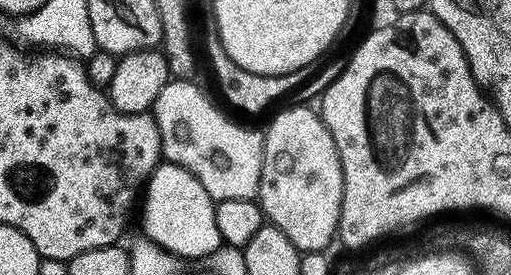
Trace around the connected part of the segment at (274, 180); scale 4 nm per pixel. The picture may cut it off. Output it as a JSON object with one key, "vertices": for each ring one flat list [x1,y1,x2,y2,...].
{"vertices":[[290,107,282,110,265,128,261,165,261,185,258,204,265,218,280,229,299,252,323,252,337,236,339,214,343,201,343,169,332,133,328,132,321,114,308,107]]}

